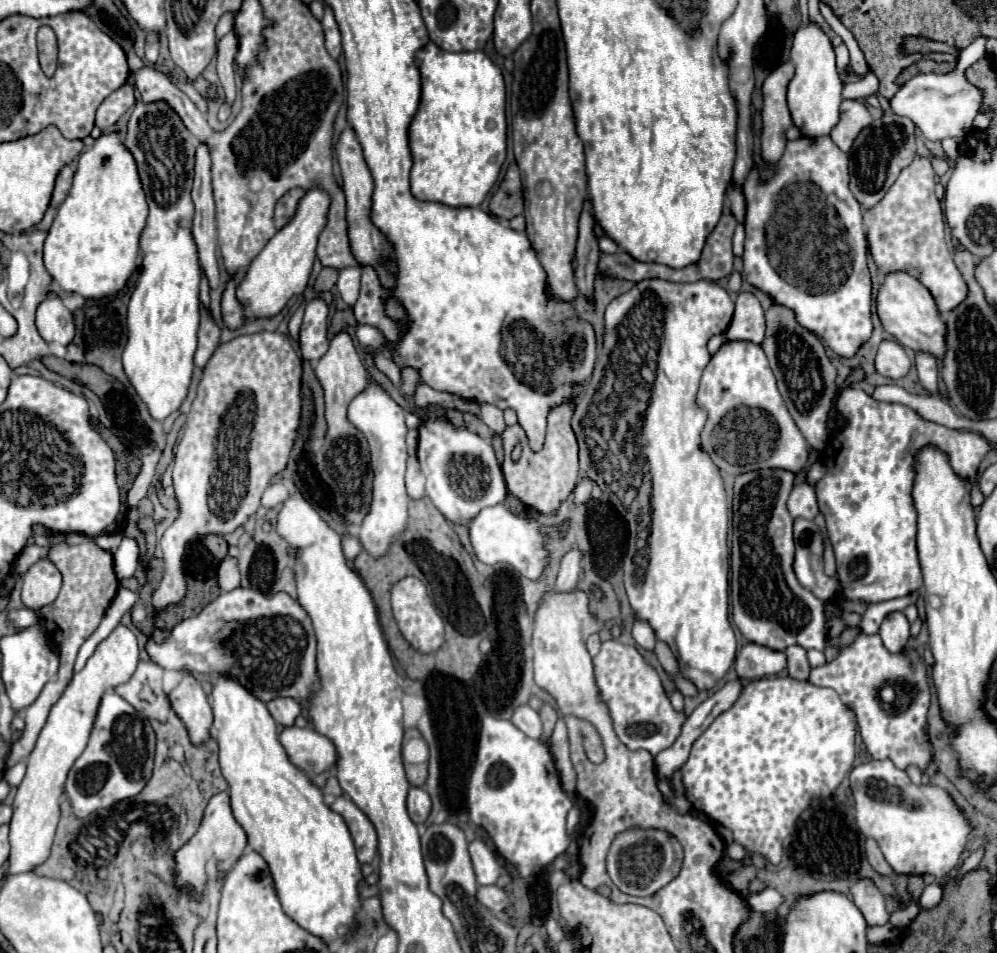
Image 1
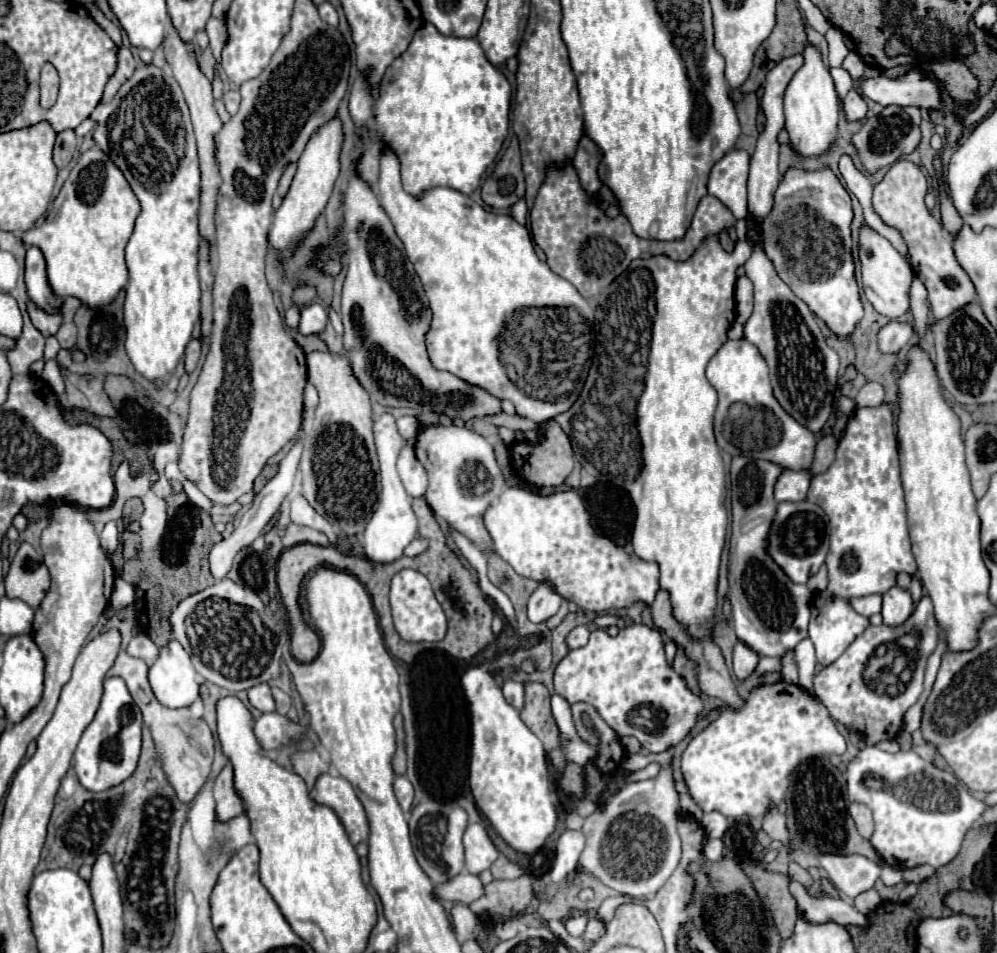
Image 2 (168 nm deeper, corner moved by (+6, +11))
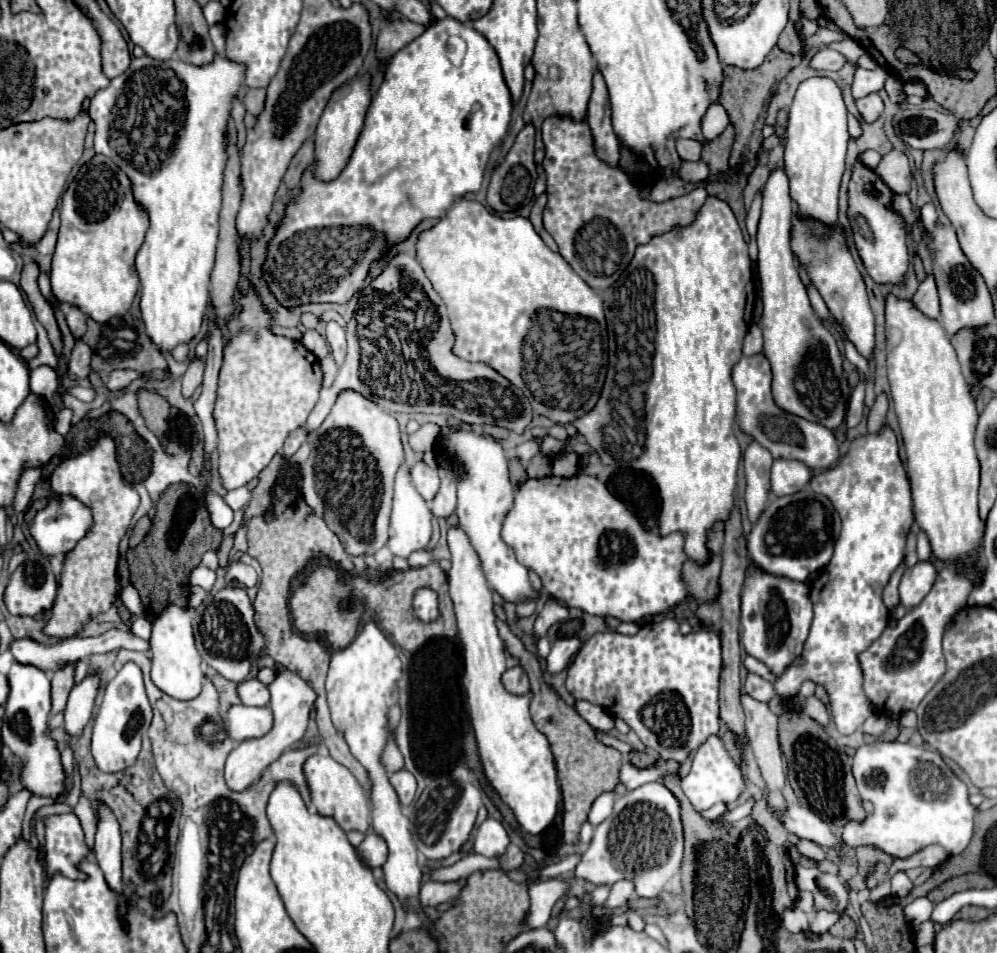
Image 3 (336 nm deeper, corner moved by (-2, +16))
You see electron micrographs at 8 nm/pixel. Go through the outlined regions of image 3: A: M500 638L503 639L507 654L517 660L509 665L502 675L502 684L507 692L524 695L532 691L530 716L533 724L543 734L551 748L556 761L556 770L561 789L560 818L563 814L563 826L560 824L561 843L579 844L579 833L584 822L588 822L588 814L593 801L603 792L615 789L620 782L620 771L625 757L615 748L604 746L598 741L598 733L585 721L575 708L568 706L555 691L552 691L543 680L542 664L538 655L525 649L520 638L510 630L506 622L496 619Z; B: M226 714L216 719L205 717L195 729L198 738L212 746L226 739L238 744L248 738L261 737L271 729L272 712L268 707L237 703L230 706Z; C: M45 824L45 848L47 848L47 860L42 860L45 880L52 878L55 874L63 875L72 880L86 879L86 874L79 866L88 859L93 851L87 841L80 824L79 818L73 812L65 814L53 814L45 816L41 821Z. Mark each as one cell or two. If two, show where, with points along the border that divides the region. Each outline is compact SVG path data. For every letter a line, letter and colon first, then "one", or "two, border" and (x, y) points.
A: two, border (516, 663), (519, 663), (525, 669), (530, 690)
B: one
C: one

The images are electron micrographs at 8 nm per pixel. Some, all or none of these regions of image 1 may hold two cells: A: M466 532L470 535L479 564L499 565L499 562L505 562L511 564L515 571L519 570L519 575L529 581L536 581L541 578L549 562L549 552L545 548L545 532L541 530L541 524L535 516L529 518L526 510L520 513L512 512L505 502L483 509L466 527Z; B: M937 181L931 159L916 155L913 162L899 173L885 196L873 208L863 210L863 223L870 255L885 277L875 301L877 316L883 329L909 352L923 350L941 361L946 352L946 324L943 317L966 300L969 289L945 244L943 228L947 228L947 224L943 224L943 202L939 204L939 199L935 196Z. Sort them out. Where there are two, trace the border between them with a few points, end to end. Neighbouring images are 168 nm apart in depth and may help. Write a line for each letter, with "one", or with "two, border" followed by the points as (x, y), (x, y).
A: one
B: two, border (883, 273), (902, 270), (912, 275), (930, 293), (937, 312), (942, 318)

